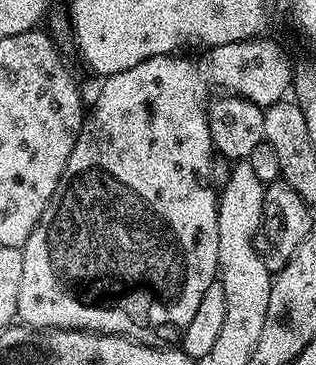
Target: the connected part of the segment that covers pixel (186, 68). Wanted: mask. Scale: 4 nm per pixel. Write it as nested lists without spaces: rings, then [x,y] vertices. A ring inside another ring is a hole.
[[[268,36],[253,37],[250,41],[236,41],[235,43],[223,43],[222,45],[214,45],[206,48],[205,53],[198,61],[192,61],[189,57],[181,57],[185,55],[170,55],[168,57],[155,57],[145,59],[143,63],[137,63],[135,67],[129,67],[127,71],[119,71],[115,75],[104,78],[100,82],[101,90],[97,93],[97,98],[93,101],[93,110],[88,110],[87,116],[82,120],[81,133],[77,137],[75,147],[71,151],[71,159],[67,159],[67,167],[63,167],[63,175],[57,184],[55,195],[51,199],[51,203],[47,203],[47,211],[43,211],[43,215],[39,219],[39,223],[35,227],[35,231],[31,231],[31,235],[27,239],[27,243],[21,246],[21,258],[23,259],[23,279],[19,279],[19,299],[17,300],[17,317],[24,324],[31,326],[33,329],[85,329],[89,333],[115,333],[130,342],[137,341],[140,345],[155,345],[158,347],[169,347],[177,341],[189,329],[189,324],[197,317],[197,312],[201,309],[201,304],[205,301],[205,292],[209,288],[214,287],[218,280],[217,260],[218,260],[218,234],[219,219],[217,218],[218,209],[218,190],[213,190],[215,178],[213,175],[213,166],[215,164],[215,150],[213,148],[213,140],[211,139],[211,131],[209,130],[209,114],[207,112],[207,102],[210,100],[209,92],[212,89],[222,89],[220,92],[225,95],[240,97],[243,101],[250,101],[262,107],[268,107],[282,100],[290,92],[293,84],[293,74],[295,65],[289,62],[289,57],[276,45],[273,41],[268,41]]]

